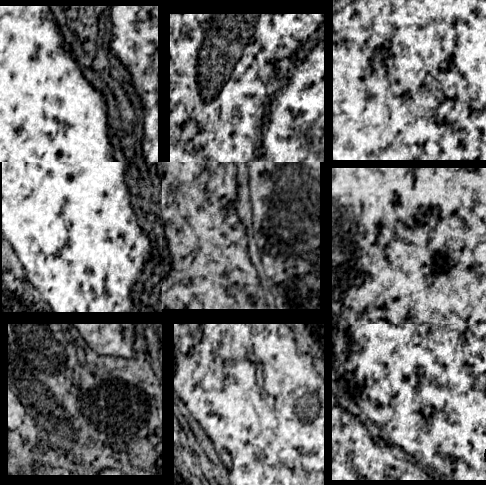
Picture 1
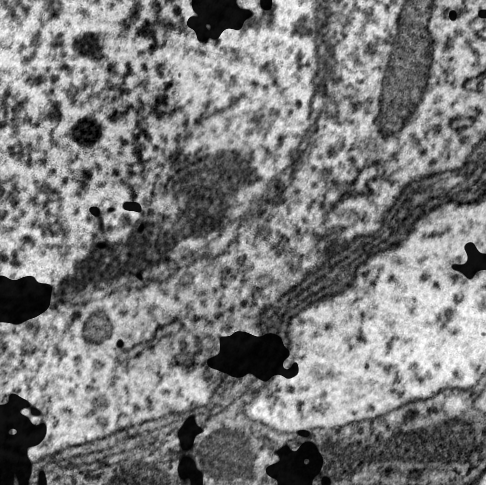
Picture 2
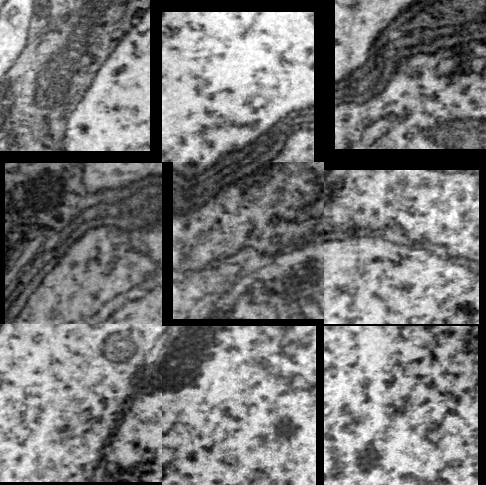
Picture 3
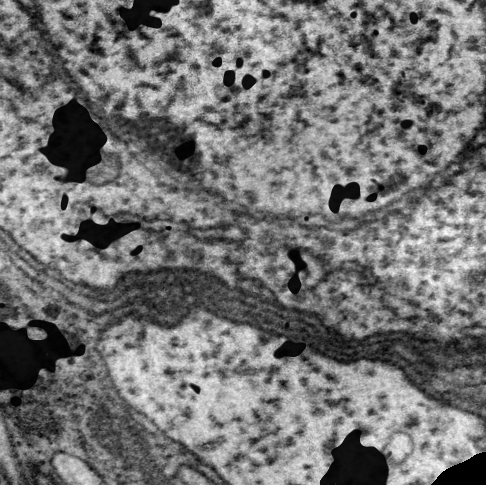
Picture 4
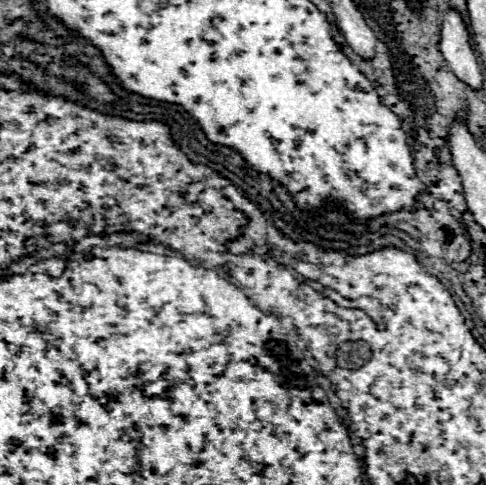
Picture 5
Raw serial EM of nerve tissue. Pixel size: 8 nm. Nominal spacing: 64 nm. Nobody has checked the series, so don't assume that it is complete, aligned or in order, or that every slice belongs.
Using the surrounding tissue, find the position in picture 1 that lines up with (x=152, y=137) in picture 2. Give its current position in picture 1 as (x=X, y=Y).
(x=387, y=227)

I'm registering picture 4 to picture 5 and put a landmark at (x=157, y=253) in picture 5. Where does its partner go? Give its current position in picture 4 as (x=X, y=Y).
(x=323, y=208)

